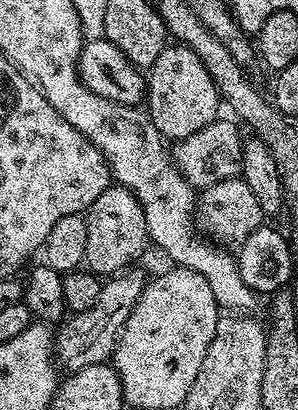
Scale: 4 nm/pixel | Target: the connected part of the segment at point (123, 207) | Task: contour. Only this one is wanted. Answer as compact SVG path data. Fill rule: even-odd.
M111 185L84 212L87 221L87 253L84 266L98 277L112 277L128 268L136 255L145 251L145 243L150 242L147 221L143 215L143 205L133 191L120 185Z

